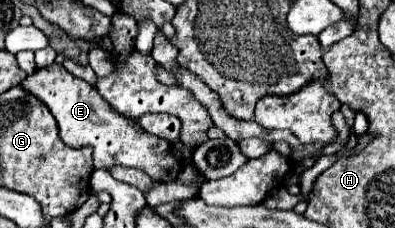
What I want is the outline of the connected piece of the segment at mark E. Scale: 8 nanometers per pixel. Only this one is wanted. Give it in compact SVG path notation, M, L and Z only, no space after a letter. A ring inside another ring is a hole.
M53 63L51 67L37 69L33 75L25 77L19 87L25 93L43 101L59 125L59 137L69 147L93 147L93 165L95 169L109 171L115 165L121 167L135 167L145 171L151 179L171 183L175 179L175 171L179 171L181 163L173 159L169 151L169 141L155 137L143 131L137 123L127 121L123 115L113 111L109 103L91 87L87 81L71 75L63 65ZM177 163L177 167L173 167Z

